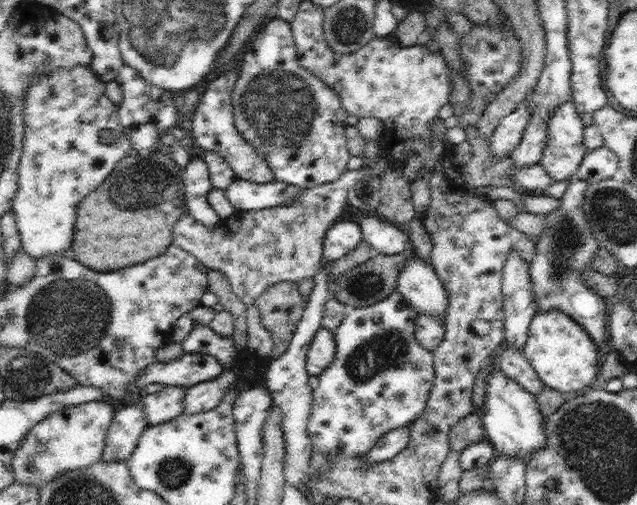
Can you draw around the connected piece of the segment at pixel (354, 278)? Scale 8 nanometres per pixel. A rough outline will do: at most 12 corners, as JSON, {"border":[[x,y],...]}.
{"border":[[414,247],[374,254],[332,284],[348,308],[378,303],[395,292]]}

